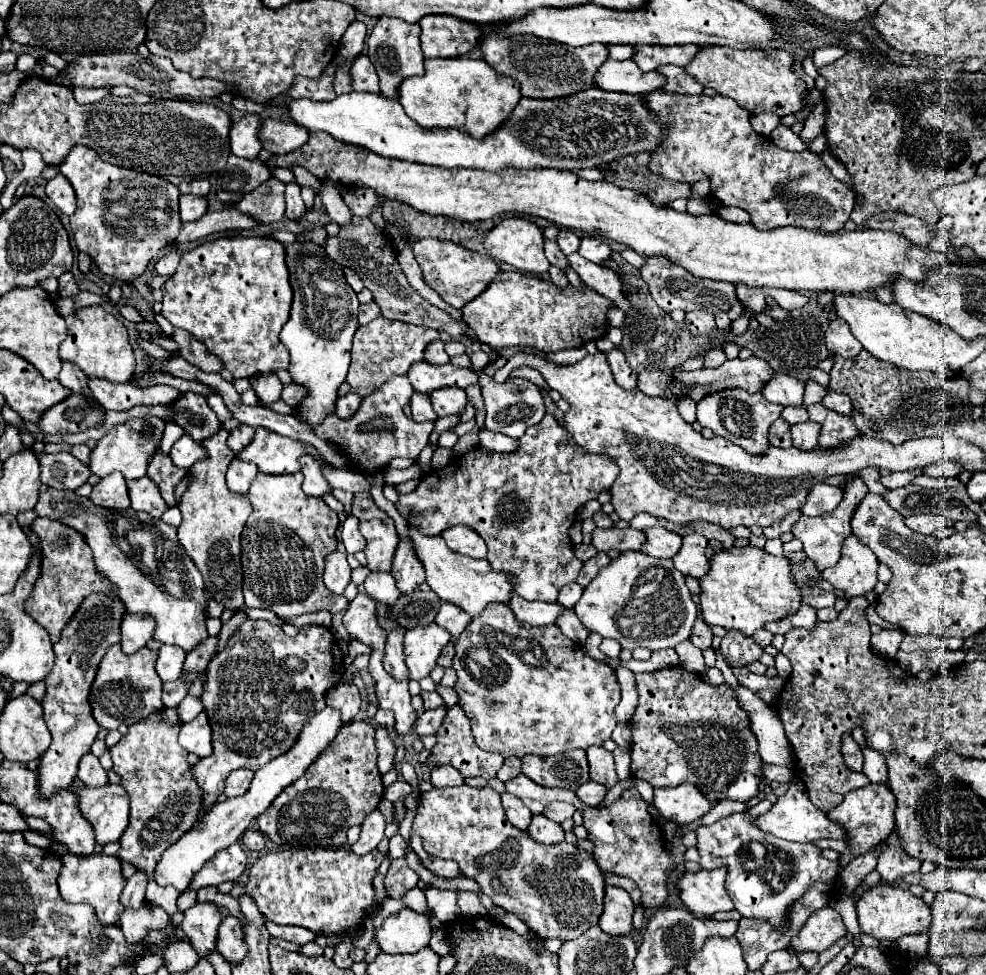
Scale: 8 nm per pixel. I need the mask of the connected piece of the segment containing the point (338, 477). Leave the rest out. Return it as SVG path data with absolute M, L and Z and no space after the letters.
M321 466L323 468L323 474L325 474L325 478L329 480L329 484L333 486L333 488L343 488L343 490L347 490L347 492L351 492L351 494L357 494L357 492L371 492L371 484L369 484L369 480L367 480L367 476L363 476L361 472L353 472L353 470L329 470L329 468L325 468L325 466Z

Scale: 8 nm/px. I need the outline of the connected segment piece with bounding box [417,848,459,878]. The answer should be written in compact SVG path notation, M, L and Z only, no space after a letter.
M421 848L421 852L417 852L419 856L421 856L421 860L423 860L423 864L431 870L431 872L435 872L437 876L443 876L443 878L453 878L453 876L459 876L459 866L457 866L457 862L449 862L449 860L441 860L441 858L433 858L433 856L429 856L423 848Z

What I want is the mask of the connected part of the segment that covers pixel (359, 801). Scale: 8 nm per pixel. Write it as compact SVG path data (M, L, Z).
M349 722L343 724L337 738L321 752L317 762L309 766L309 770L293 784L285 788L281 798L273 800L273 806L265 810L257 818L259 830L271 838L275 844L291 844L291 846L321 846L321 848L339 848L347 842L347 830L351 826L361 826L363 820L377 808L383 800L383 782L381 772L377 768L377 746L375 746L375 730L377 726L369 722Z

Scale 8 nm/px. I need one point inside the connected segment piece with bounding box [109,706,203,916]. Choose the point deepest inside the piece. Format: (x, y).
(165, 800)

